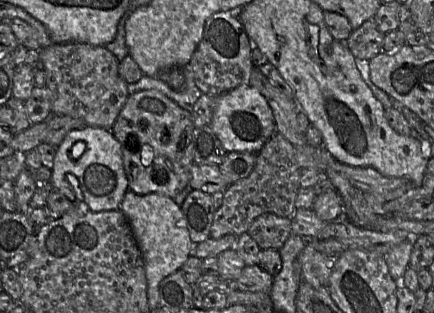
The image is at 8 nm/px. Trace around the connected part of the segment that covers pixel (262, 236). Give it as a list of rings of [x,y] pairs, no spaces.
[[[263,214],[256,218],[247,232],[261,250],[279,250],[292,234],[291,218],[275,214]]]

